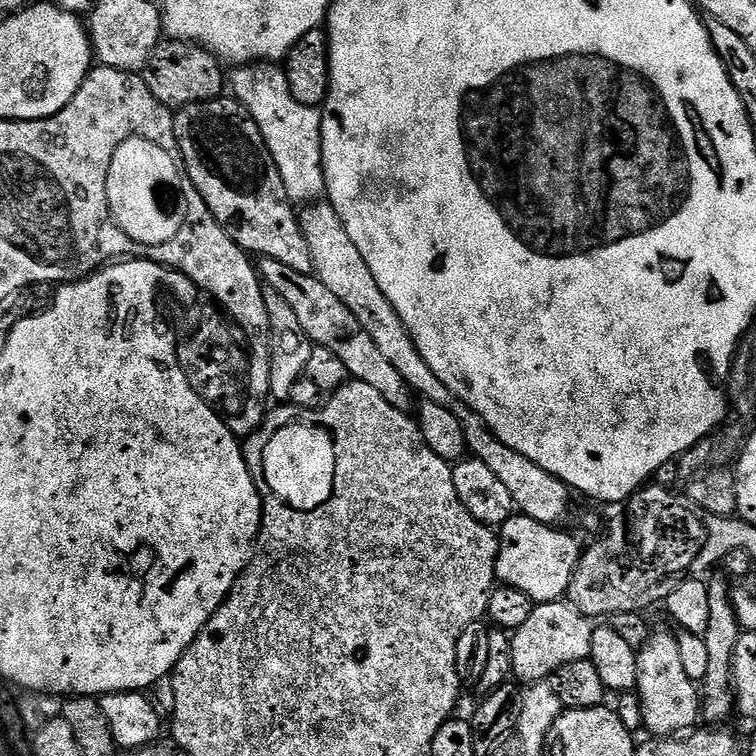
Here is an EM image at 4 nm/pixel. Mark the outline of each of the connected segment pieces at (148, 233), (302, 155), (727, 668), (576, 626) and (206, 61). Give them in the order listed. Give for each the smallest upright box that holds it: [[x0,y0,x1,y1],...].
[[107,136,185,246],[230,61,325,202],[700,574,742,726],[511,600,594,682],[142,39,225,110]]

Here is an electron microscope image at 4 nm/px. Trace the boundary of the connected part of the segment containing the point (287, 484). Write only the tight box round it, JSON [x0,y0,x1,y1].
[263,422,337,512]

